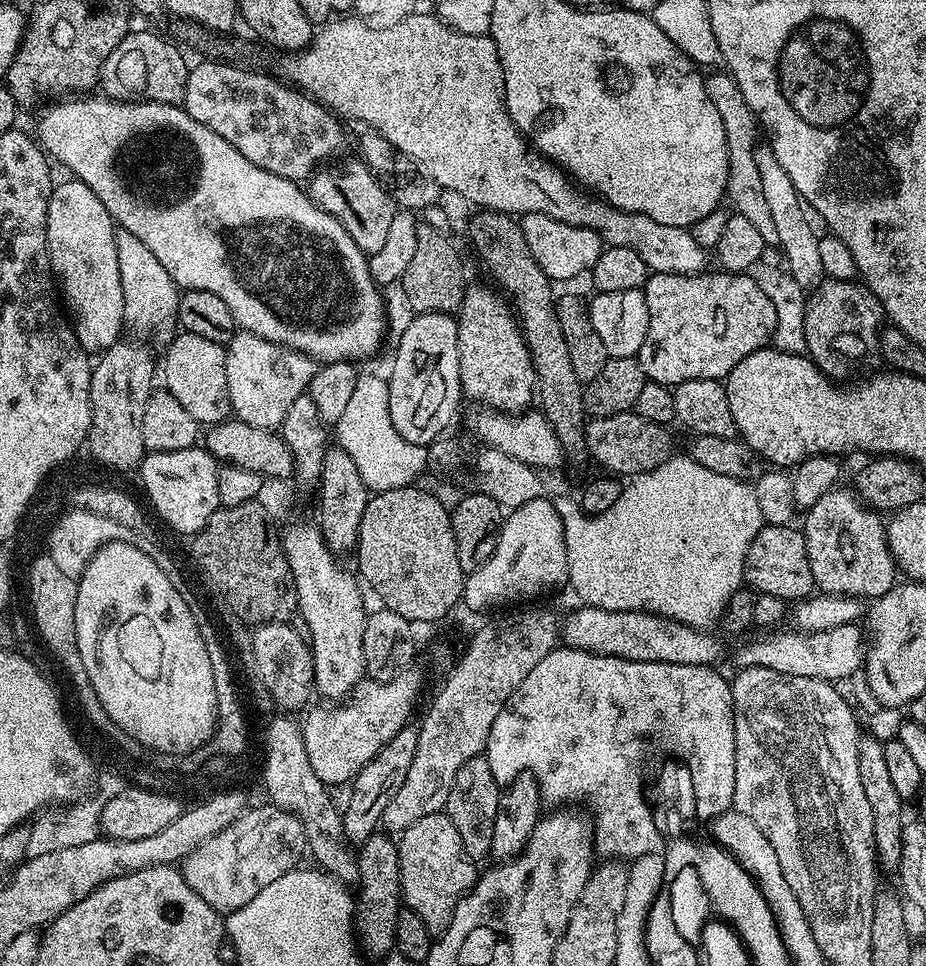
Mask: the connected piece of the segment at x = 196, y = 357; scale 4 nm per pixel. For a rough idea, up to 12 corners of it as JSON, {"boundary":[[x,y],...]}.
{"boundary":[[181,331],[163,387],[202,426],[232,411],[226,348]]}

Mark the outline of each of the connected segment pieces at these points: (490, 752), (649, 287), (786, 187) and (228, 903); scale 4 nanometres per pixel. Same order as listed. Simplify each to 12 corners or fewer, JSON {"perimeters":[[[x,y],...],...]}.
{"perimeters":[[[558,646],[502,706],[501,786],[589,800],[597,857],[662,843],[640,767],[687,764],[733,807],[732,685],[715,667]],[[652,272],[651,383],[723,381],[778,322],[752,274]],[[772,149],[754,166],[787,275],[811,290],[825,279],[818,237]],[[249,807],[182,861],[215,912],[246,906],[306,856],[304,823]]]}

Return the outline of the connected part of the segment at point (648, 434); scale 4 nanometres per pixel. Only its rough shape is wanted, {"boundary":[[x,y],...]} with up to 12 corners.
{"boundary":[[636,411],[586,424],[591,459],[631,478],[674,454],[662,424]]}

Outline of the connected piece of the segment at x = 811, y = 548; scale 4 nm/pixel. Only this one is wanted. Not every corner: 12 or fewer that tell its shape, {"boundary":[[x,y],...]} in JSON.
{"boundary":[[837,486],[803,513],[815,587],[877,600],[898,583],[881,513]]}

